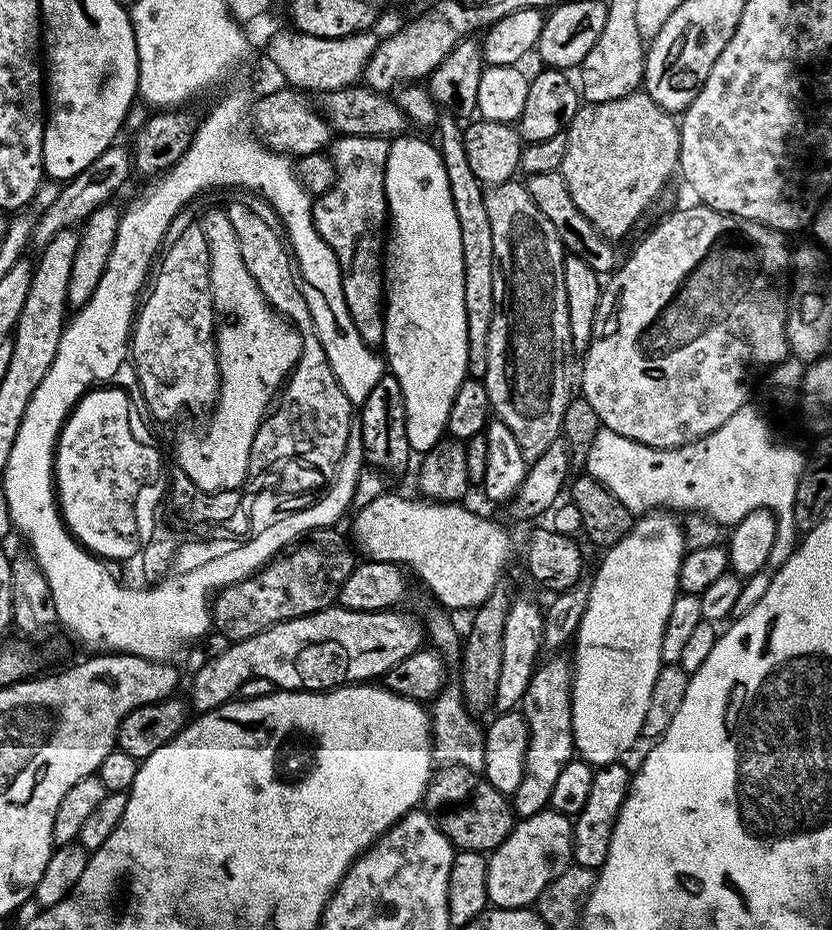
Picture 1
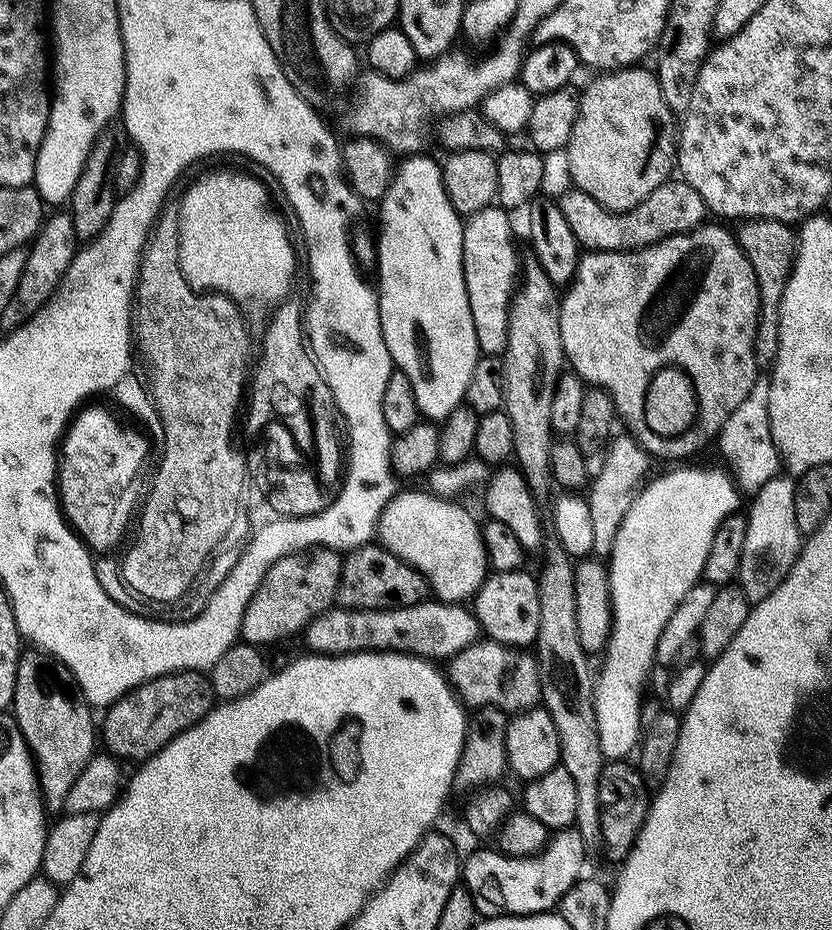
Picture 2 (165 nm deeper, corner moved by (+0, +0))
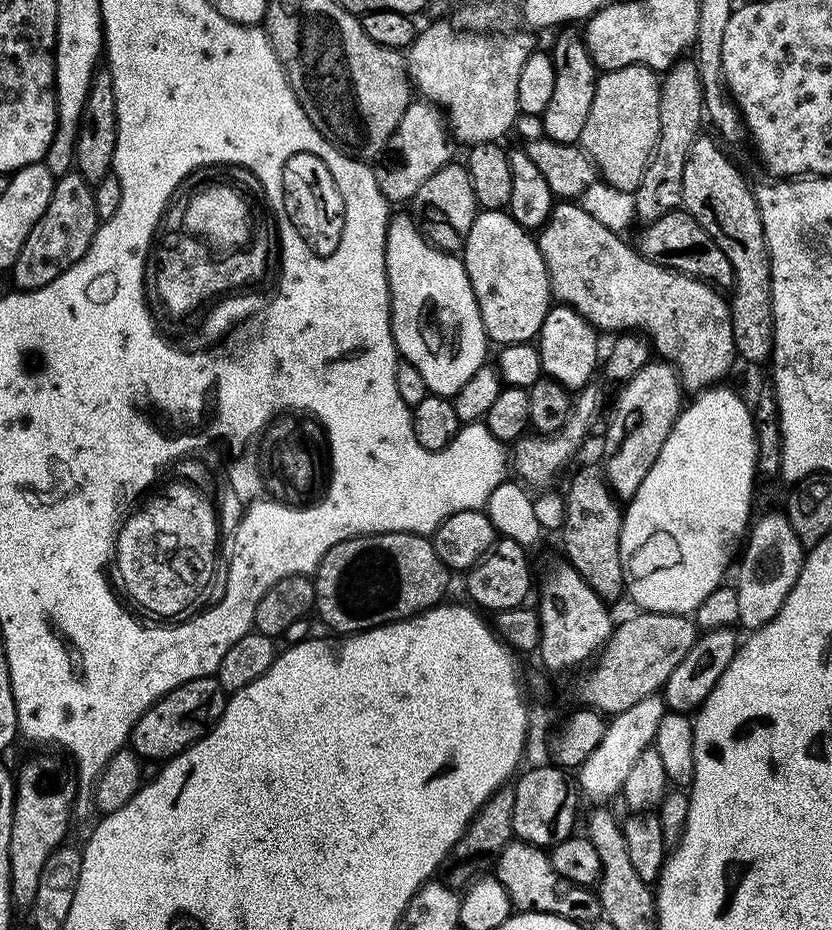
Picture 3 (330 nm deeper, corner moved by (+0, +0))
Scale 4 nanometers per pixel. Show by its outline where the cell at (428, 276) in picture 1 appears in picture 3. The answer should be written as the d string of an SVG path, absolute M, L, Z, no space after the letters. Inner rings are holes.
M393 215L388 222L386 234L386 278L388 297L392 311L392 337L396 351L403 363L415 366L426 381L429 393L451 398L486 362L484 356L490 349L488 335L484 333L482 318L478 314L478 302L470 286L470 278L464 269L463 259L451 252L443 252L427 240L416 227L411 215Z

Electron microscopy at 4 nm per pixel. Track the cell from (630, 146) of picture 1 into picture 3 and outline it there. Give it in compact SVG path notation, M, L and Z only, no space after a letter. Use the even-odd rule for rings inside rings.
M631 64L625 68L614 68L605 71L596 77L596 89L594 90L594 103L590 105L590 115L586 118L586 126L582 130L578 144L583 149L585 155L595 164L597 173L602 177L604 183L610 187L616 187L620 191L635 193L636 188L642 182L642 174L646 174L646 166L650 162L652 152L656 148L658 142L658 134L660 133L660 80L657 73L648 68L644 64Z

